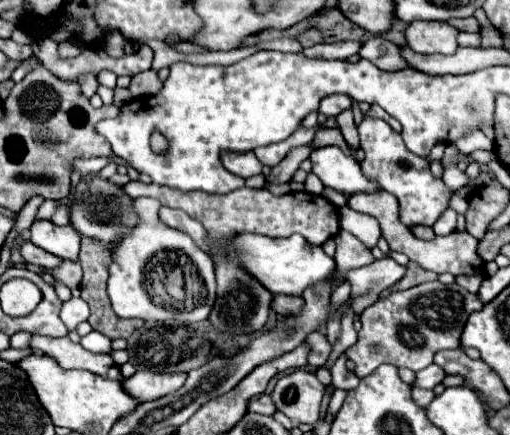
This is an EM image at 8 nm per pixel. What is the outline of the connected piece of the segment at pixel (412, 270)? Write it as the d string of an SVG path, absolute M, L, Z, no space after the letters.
M409 262L409 264L407 264L407 274L401 278L401 282L397 282L395 286L391 286L389 290L383 290L383 292L381 292L381 298L387 296L387 294L393 292L393 290L409 290L411 286L417 286L417 284L423 284L423 282L429 282L429 280L437 280L437 274L425 272L421 266Z

